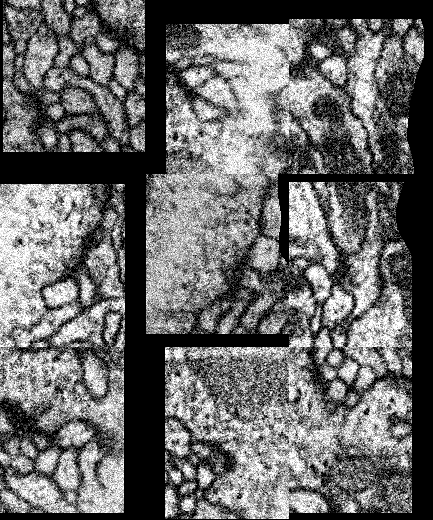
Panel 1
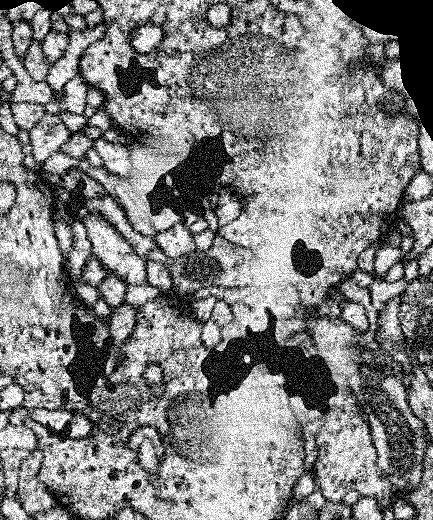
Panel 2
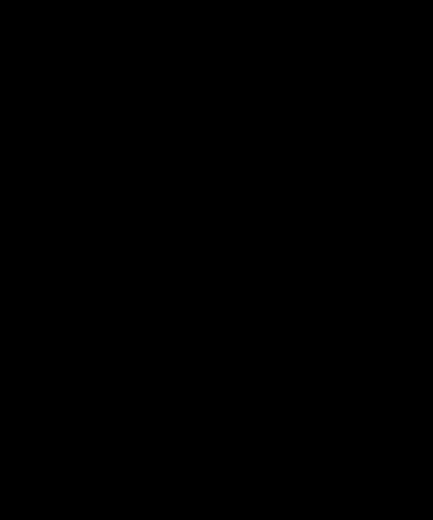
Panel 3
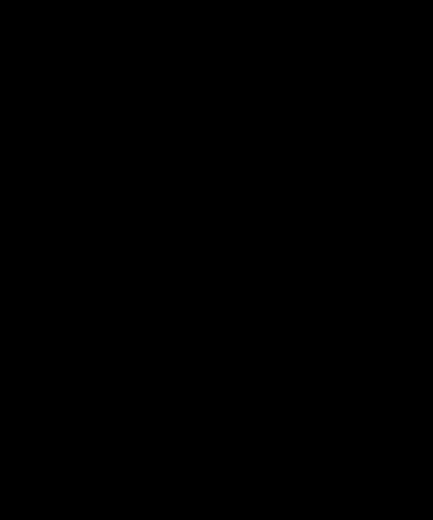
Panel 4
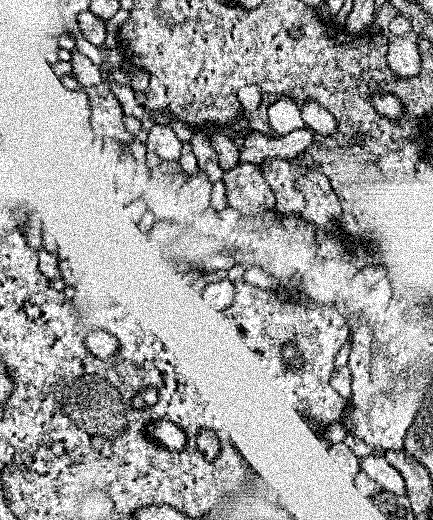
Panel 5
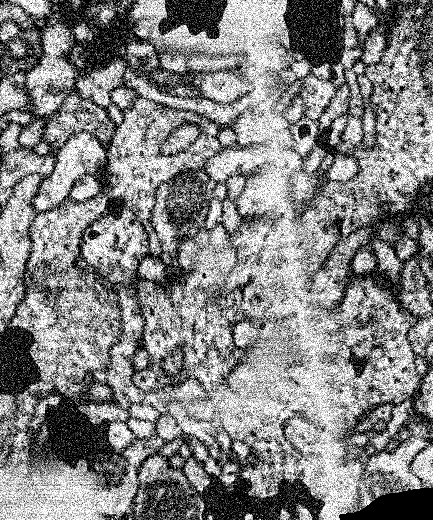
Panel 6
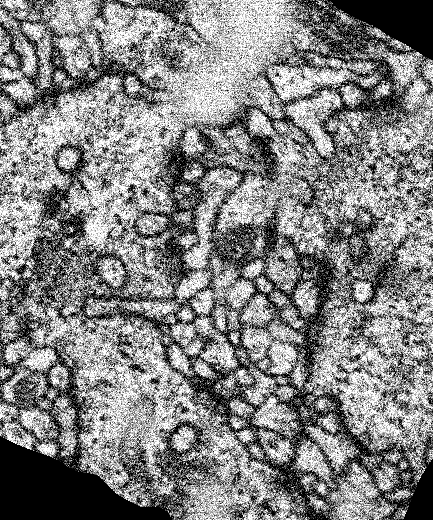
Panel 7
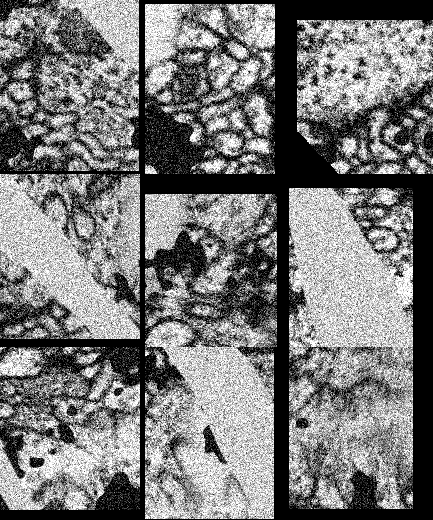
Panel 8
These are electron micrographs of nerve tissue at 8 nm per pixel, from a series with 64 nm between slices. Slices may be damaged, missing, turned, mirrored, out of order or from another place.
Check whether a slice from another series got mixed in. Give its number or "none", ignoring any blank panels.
none

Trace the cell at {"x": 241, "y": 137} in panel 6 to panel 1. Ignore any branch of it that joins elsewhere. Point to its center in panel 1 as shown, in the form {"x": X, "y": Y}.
{"x": 136, "y": 109}

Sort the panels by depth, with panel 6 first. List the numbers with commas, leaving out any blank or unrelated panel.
6, 8, 5, 7, 2, 1

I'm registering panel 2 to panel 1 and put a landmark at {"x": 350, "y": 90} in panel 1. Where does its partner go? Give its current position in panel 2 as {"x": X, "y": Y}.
{"x": 375, "y": 338}

